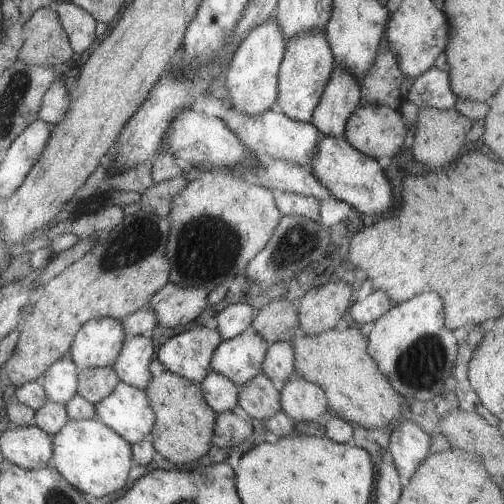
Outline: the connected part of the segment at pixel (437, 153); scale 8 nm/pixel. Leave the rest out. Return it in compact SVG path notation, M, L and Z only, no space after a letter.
M420 107L418 110L418 118L416 118L415 122L415 139L410 149L415 161L426 164L432 170L454 162L458 158L460 148L468 142L466 134L468 134L474 122L462 116L454 107L446 110L434 107Z

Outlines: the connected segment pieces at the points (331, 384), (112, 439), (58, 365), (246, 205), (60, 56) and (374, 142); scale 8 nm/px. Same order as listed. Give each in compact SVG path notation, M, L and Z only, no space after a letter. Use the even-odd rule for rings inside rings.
M326 329L315 335L300 333L290 338L290 342L295 354L295 371L304 380L322 388L329 413L367 429L382 430L393 418L397 418L400 406L407 398L398 394L388 379L380 374L380 369L367 353L367 336L360 329Z
M94 416L79 421L69 420L53 435L53 453L47 466L55 468L72 486L86 492L89 498L97 499L124 488L132 467L150 464L155 454L154 445L148 438L131 445Z
M66 355L51 364L37 381L50 401L65 405L77 394L79 371L74 361Z
M222 169L204 170L190 182L184 175L178 175L153 184L141 194L139 203L142 210L169 218L166 247L166 256L171 264L169 282L187 287L204 287L209 292L226 279L237 277L238 270L268 244L283 215L276 206L273 191L248 184L241 176Z
M54 6L40 7L23 23L24 44L19 59L28 66L70 62L72 50Z
M366 105L363 107L358 106L347 118L344 137L357 151L366 156L379 159L382 156L396 156L404 150L403 144L406 131L407 124L400 114L400 110L384 105Z

